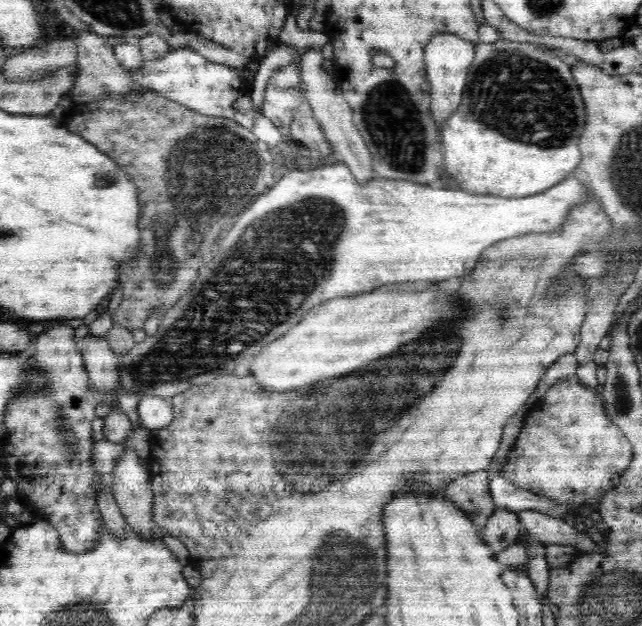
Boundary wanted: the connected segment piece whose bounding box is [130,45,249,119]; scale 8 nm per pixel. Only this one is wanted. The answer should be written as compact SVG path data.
M174 45L162 58L145 61L140 68L132 68L130 74L140 86L200 114L233 119L237 111L234 109L234 102L249 89L240 71L238 68L210 62L190 47Z

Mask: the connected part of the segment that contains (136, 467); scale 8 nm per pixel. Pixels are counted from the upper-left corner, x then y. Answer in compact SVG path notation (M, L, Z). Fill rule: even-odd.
M133 450L124 452L112 470L112 492L122 515L125 517L127 524L132 531L138 536L143 536L147 540L152 540L152 532L157 527L153 520L153 489L151 488L151 473L144 466L144 462L136 455Z

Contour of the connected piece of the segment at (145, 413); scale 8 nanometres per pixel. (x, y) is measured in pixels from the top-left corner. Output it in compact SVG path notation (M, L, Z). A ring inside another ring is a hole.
M144 395L138 404L139 425L150 431L167 427L173 419L171 398L156 395Z

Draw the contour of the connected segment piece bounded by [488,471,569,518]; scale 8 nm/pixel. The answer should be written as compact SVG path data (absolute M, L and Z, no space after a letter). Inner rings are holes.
M491 471L488 486L495 510L516 512L534 510L553 518L563 518L565 512L569 510L567 506L555 504L546 496L539 496L538 493L530 490L521 490L516 483L512 483L512 481Z

